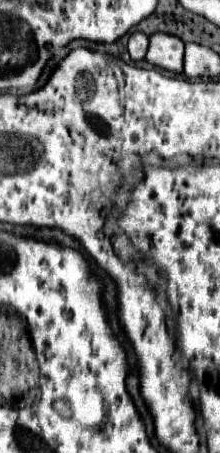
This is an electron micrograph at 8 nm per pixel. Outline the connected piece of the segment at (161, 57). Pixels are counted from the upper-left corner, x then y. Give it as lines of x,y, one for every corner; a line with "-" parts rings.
155,33
149,39
149,51
145,59
161,69
183,73
183,41
175,35

